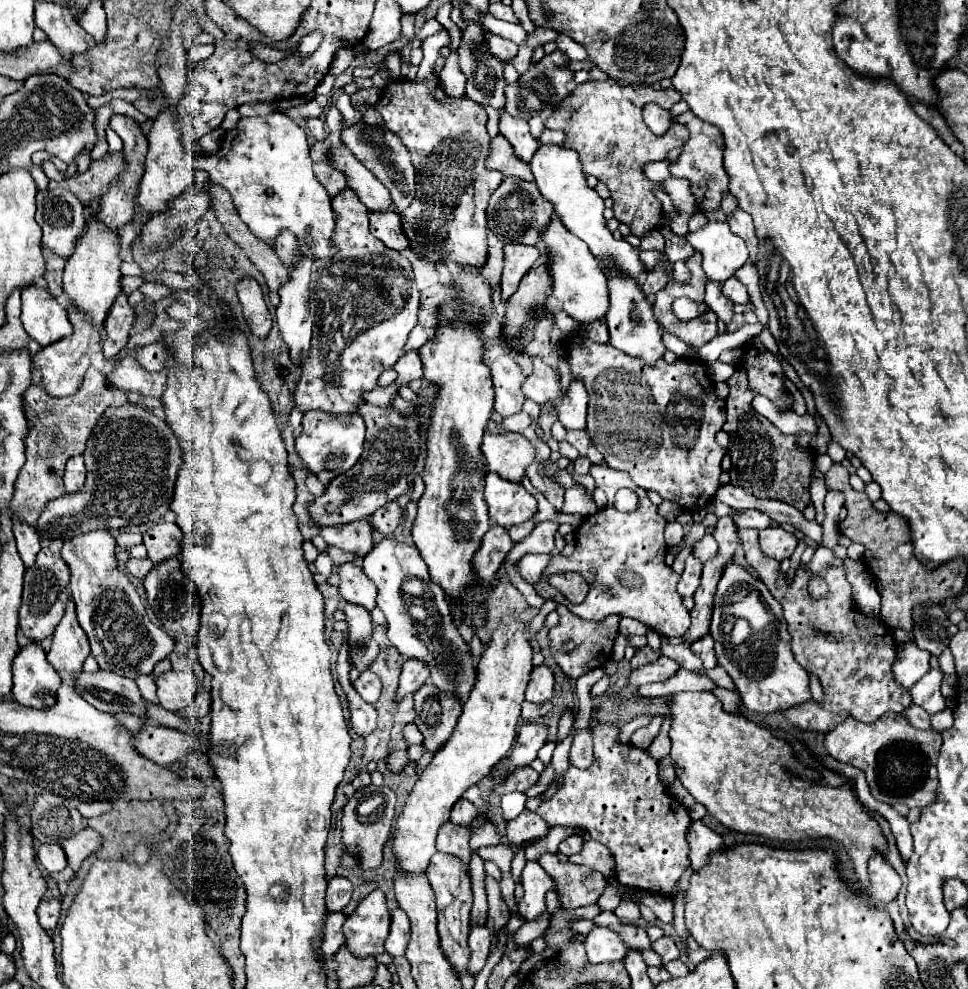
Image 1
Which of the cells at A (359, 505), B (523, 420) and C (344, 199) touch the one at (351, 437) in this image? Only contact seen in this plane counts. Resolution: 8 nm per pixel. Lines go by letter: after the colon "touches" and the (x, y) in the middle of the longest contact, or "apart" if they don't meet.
A: touches (362, 449)
B: apart
C: touches (330, 412)

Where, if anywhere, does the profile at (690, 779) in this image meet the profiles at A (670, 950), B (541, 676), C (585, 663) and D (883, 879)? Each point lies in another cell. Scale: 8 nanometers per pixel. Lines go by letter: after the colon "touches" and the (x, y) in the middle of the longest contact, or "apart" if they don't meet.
A: apart
B: apart
C: apart
D: touches (867, 870)

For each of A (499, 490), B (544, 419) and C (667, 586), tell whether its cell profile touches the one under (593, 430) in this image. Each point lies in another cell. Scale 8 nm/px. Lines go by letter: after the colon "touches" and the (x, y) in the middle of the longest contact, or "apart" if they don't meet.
A: apart
B: apart
C: touches (628, 473)

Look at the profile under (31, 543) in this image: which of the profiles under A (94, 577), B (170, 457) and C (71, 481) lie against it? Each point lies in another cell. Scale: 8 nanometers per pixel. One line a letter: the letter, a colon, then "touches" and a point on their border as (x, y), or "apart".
A: apart
B: touches (38, 534)
C: apart

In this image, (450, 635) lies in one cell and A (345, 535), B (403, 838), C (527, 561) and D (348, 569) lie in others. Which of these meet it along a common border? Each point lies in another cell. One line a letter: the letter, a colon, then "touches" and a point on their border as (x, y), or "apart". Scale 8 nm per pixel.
A: touches (366, 553)
B: touches (475, 681)
C: apart
D: touches (371, 580)

